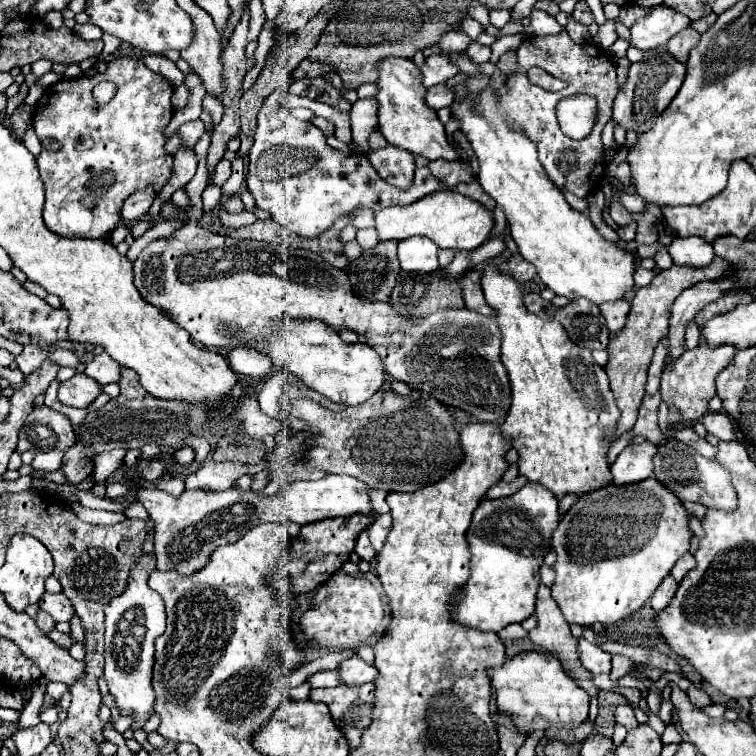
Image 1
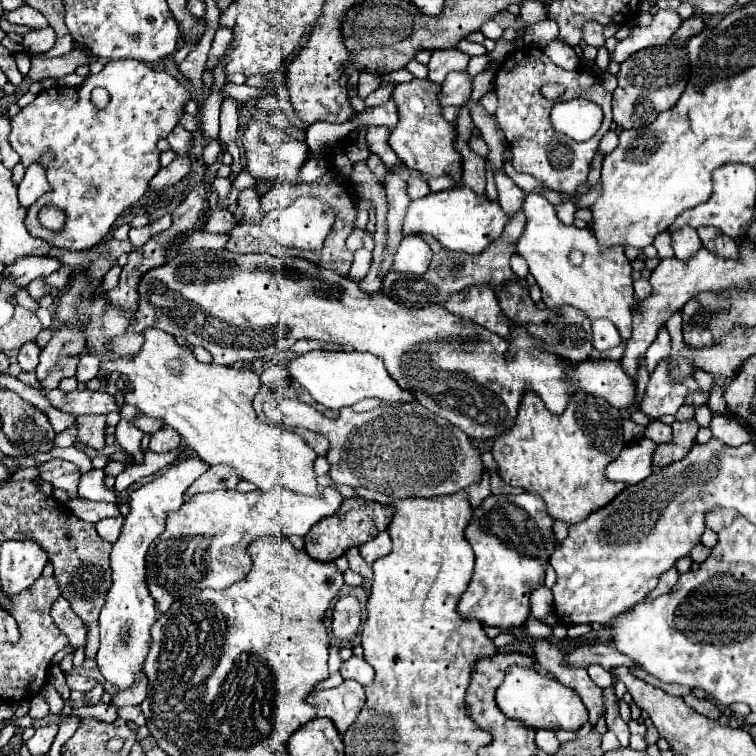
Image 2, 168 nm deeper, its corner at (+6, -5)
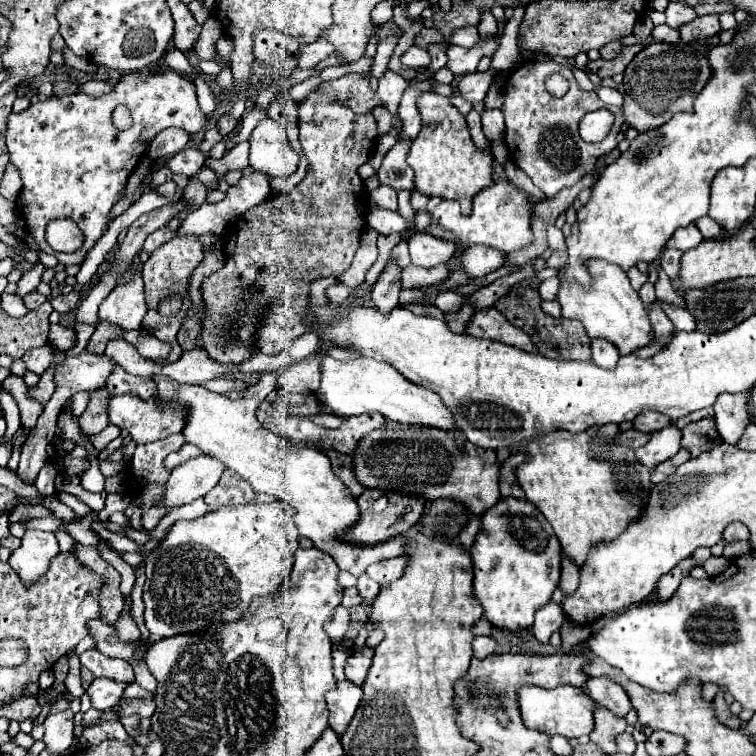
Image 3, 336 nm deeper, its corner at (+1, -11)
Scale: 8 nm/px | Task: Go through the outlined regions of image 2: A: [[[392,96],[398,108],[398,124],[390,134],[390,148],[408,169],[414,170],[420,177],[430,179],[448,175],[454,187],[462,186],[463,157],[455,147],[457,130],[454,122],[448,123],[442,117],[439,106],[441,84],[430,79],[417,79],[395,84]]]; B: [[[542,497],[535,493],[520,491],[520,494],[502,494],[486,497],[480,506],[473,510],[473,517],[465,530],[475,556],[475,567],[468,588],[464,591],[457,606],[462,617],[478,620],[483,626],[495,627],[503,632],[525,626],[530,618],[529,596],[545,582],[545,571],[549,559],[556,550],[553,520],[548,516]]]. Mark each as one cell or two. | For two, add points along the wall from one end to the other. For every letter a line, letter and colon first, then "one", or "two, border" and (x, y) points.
A: one
B: one

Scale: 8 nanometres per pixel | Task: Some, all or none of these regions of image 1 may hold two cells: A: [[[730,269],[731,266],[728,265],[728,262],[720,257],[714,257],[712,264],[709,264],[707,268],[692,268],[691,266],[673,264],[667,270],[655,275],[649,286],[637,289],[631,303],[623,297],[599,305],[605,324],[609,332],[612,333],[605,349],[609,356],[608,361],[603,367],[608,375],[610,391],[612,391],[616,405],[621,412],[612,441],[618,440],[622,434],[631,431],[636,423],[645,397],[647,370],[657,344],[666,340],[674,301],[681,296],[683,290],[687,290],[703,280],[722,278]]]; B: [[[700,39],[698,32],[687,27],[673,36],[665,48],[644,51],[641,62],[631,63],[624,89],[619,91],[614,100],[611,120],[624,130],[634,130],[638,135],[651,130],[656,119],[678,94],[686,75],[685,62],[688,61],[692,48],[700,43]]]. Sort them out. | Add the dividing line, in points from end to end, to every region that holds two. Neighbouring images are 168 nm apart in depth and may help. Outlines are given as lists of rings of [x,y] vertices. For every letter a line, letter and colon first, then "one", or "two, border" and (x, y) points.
A: two, border (631, 303), (623, 326), (612, 334)
B: two, border (663, 48), (674, 56), (684, 64)

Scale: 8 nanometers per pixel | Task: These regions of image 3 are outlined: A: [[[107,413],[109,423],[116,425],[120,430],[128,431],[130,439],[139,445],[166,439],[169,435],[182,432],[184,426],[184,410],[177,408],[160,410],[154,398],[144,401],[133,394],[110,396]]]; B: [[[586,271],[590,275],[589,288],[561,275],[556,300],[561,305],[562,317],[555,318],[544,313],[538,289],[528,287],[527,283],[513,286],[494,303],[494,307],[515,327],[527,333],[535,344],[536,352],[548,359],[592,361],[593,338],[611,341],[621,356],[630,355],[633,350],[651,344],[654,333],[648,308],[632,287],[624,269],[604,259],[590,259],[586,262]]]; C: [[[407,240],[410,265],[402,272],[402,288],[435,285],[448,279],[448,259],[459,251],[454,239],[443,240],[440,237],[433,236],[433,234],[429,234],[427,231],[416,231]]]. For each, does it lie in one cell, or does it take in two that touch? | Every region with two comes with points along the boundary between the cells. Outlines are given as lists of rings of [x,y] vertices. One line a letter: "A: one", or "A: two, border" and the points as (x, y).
A: one
B: two, border (562, 317), (578, 320), (591, 339)
C: two, border (447, 262), (439, 263), (430, 268), (410, 265)

